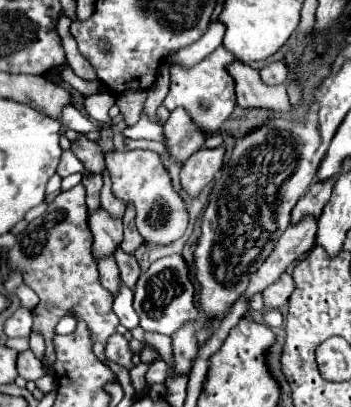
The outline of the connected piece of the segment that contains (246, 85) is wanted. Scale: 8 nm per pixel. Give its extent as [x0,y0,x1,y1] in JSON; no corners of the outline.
[229,61,291,113]

